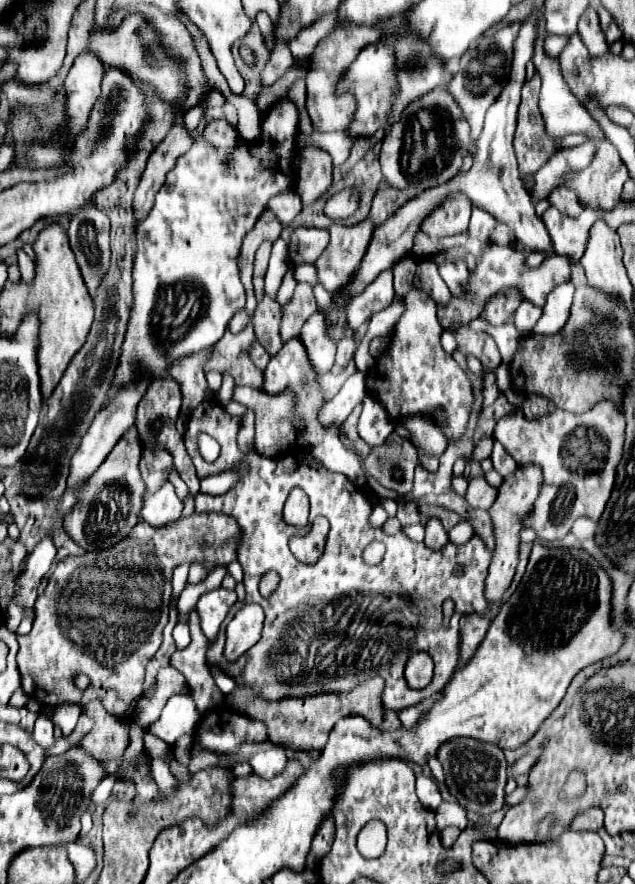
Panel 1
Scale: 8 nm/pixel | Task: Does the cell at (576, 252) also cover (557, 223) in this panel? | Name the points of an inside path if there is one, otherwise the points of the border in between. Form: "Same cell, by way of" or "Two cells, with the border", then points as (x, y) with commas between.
Same cell, by way of (560, 239)

